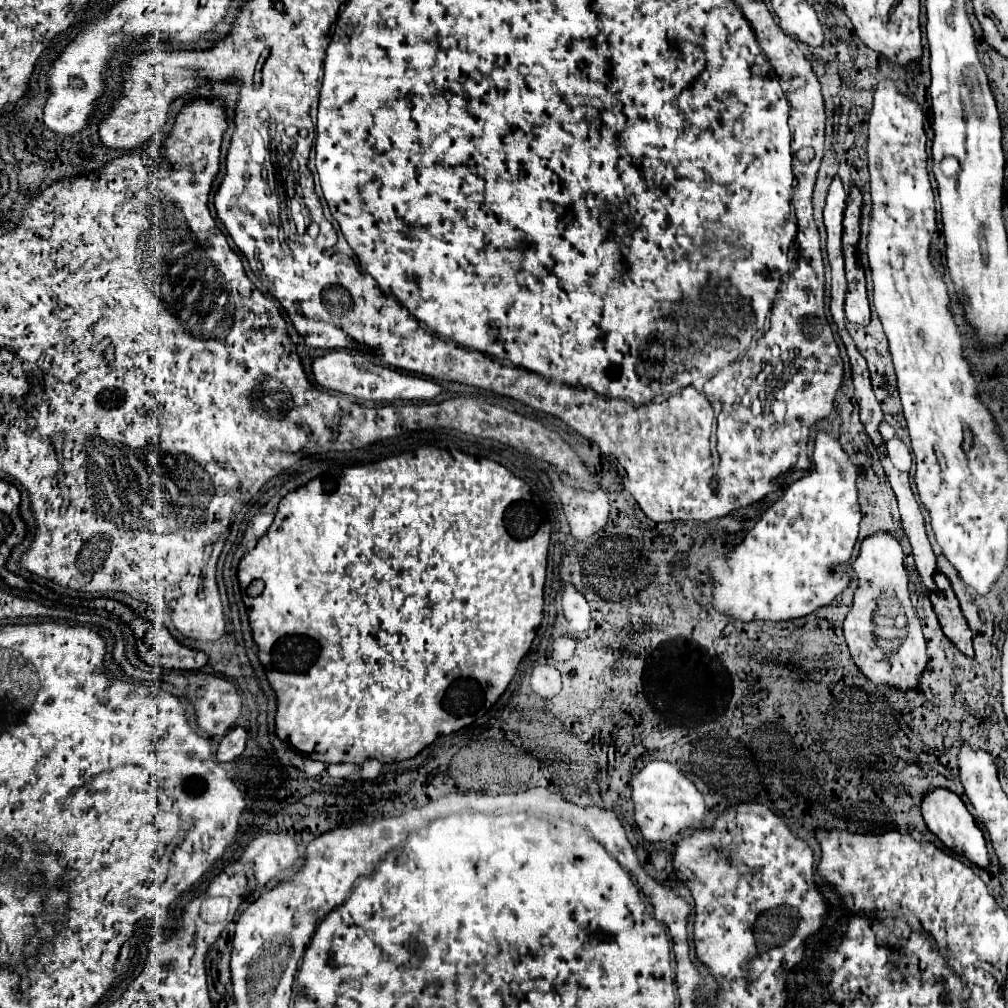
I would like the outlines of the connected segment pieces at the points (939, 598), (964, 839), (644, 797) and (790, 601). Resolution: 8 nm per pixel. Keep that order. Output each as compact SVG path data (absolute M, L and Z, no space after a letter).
M936 576L938 590L930 592L932 606L936 610L936 616L940 620L940 626L946 634L946 638L966 656L974 656L972 650L972 632L966 624L966 618L958 606L958 598L948 582L946 576Z
M936 788L936 790L928 792L922 800L922 816L924 816L924 822L926 822L928 830L934 832L944 842L946 848L950 848L952 852L968 858L970 862L974 862L976 866L980 866L984 870L990 866L990 856L988 856L988 850L986 850L984 834L976 826L972 814L966 810L960 796L956 796L950 790L944 790L944 788Z
M648 762L632 780L634 820L648 842L668 842L676 832L698 828L704 822L706 804L696 786L670 762Z
M826 434L816 436L814 446L814 472L794 482L780 500L776 500L756 522L756 526L746 534L742 544L738 544L728 556L710 562L710 576L716 584L714 588L714 608L742 620L792 620L808 616L820 606L830 604L850 582L842 566L850 560L852 548L858 540L860 524L860 504L856 488L857 469L848 460L842 446Z

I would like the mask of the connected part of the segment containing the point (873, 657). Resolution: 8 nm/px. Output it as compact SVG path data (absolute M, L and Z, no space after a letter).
M888 530L868 536L852 568L858 576L858 588L854 592L854 604L844 620L844 638L856 666L876 684L888 684L900 690L914 688L928 658L922 626L910 604L908 572L904 568L900 542Z

